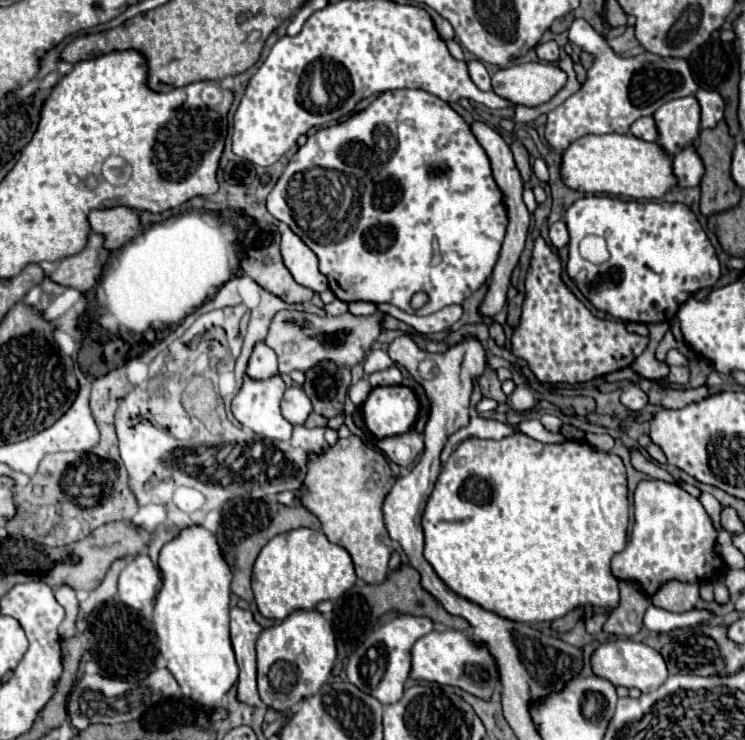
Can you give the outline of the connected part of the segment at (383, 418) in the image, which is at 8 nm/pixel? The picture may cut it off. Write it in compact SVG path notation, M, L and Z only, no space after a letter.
M375 386L363 402L367 430L375 438L399 436L413 428L419 414L417 394L407 386Z

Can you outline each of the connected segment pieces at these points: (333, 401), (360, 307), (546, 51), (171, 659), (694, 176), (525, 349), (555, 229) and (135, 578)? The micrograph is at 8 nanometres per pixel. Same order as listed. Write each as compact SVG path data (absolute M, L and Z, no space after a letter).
M319 362L319 366L307 370L305 376L307 382L303 384L303 390L309 396L313 410L325 418L339 416L351 386L351 372L331 362Z
M355 301L349 303L348 310L355 316L368 316L376 312L376 305L370 302Z
M545 42L545 44L539 44L537 48L537 56L545 62L553 62L553 64L559 64L559 56L561 56L561 50L557 46L557 42Z
M203 526L185 528L179 538L171 540L163 546L159 554L159 568L163 572L163 586L159 590L155 610L153 610L153 624L159 638L159 650L167 660L167 670L175 676L181 692L197 702L211 718L211 722L225 720L229 716L227 708L223 706L223 696L233 688L239 676L239 666L235 662L235 654L229 640L229 584L231 584L231 570L221 556L217 538L205 530Z
M687 146L679 154L675 154L673 168L675 168L675 176L679 178L679 186L683 186L683 188L697 186L705 174L703 160L697 154L695 146Z
M541 236L535 240L531 262L533 262L533 272L529 268L529 274L527 274L527 280L525 280L527 296L525 296L525 302L523 302L519 324L517 324L517 328L513 330L513 336L511 336L511 352L517 358L523 358L529 364L529 368L537 376L537 380L539 382L549 382L549 384L585 383L595 377L605 376L609 372L631 366L635 362L635 358L645 350L647 338L627 332L625 322L621 322L621 320L611 322L611 320L595 318L583 306L583 302L579 302L575 298L575 294L563 284L563 280L561 280L561 260L547 246L547 242Z
M563 220L549 226L549 238L551 238L551 244L555 248L563 248L569 242L569 232L567 232L567 226Z
M139 554L127 562L119 576L119 600L133 610L143 610L157 596L159 572L147 554Z

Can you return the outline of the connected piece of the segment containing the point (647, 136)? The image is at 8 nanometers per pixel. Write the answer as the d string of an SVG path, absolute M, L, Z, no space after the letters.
M645 116L645 118L639 118L631 124L631 134L641 138L641 140L655 142L657 140L657 126L655 126L651 116Z

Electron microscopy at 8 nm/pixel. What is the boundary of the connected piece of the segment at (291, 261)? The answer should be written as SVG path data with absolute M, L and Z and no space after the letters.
M287 230L283 234L281 254L295 282L311 288L313 292L323 292L329 288L327 278L317 268L317 256L293 230Z

